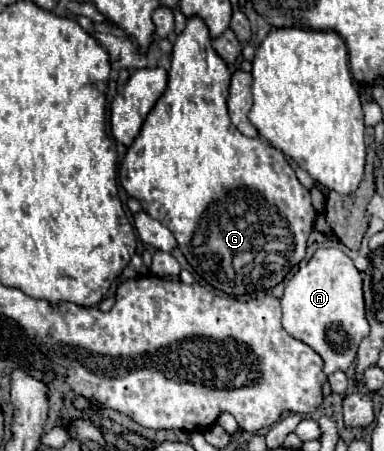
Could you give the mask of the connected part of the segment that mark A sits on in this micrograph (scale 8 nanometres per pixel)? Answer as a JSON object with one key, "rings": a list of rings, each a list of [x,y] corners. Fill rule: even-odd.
{"rings":[[[318,248],[316,254],[298,266],[288,278],[282,296],[282,326],[296,340],[306,342],[324,362],[324,372],[346,372],[354,362],[362,338],[368,336],[362,276],[354,262],[338,248]]]}

